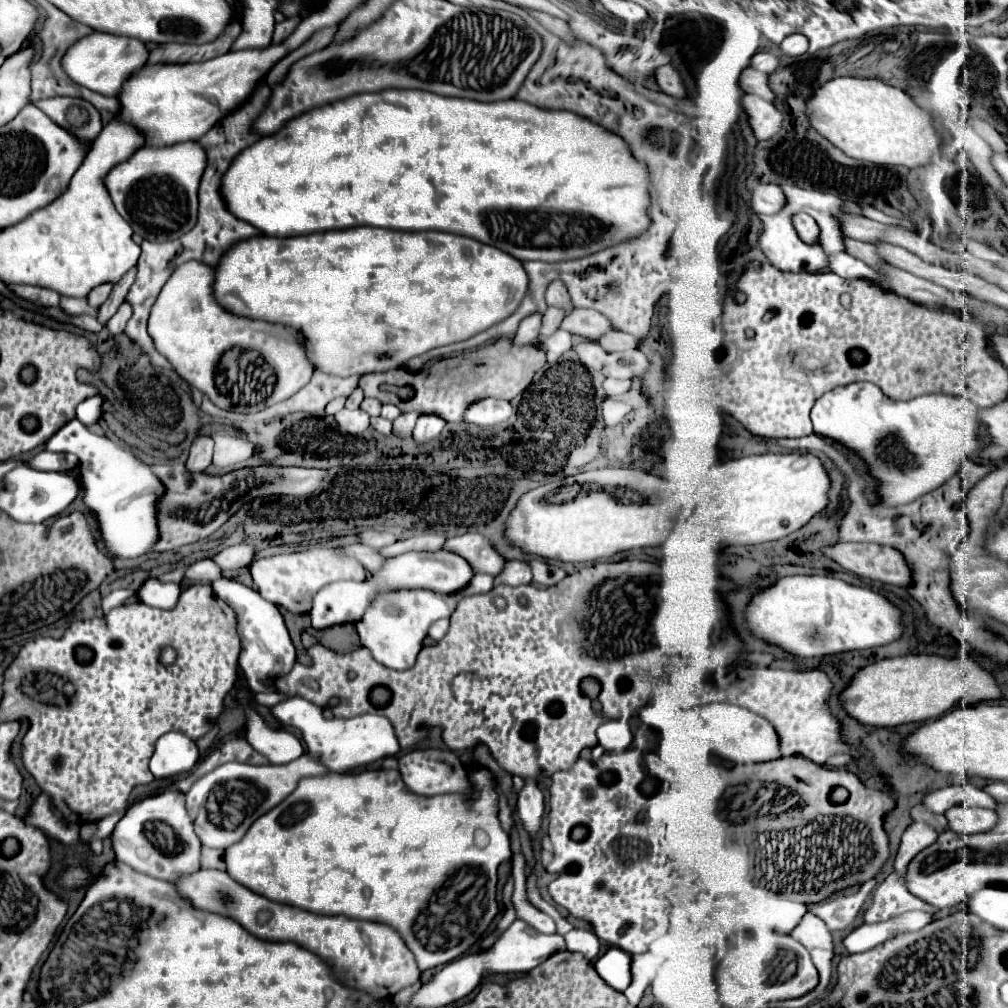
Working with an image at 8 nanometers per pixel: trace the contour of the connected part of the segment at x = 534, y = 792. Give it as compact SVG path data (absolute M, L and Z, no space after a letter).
M525 778L525 784L517 798L517 806L519 806L519 818L523 820L525 830L531 836L535 836L541 826L545 806L543 806L543 794L537 788L537 782L533 778Z

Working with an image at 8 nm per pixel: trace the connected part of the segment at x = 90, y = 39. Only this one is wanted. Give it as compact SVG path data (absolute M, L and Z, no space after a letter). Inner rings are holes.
M93 32L93 34L79 38L67 48L67 52L61 58L61 66L67 72L67 76L79 86L85 86L105 96L117 96L123 80L127 80L127 76L131 76L135 70L145 66L147 58L149 58L149 52L145 44L135 38Z

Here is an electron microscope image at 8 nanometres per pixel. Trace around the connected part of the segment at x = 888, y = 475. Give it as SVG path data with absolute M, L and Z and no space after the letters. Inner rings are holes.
M853 382L823 394L811 410L811 422L815 434L831 438L843 444L845 448L853 450L867 464L869 474L877 480L879 504L887 508L897 508L899 504L909 504L911 500L939 488L939 484L945 484L961 470L965 460L977 458L977 454L983 448L977 434L979 426L983 424L979 414L981 408L961 396L939 392L917 396L907 402L897 402L887 398L871 382Z

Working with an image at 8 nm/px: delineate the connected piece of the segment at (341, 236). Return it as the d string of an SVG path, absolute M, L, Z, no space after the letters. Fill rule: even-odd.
M347 228L344 230L327 230L327 232L315 232L307 236L293 236L293 238L269 238L269 236L255 236L251 240L243 240L239 244L233 244L223 256L219 258L219 264L215 266L215 290L213 296L217 304L227 310L229 314L249 318L249 320L263 320L271 324L285 324L297 330L305 340L307 358L313 364L315 370L321 370L329 376L365 376L375 372L389 372L395 368L401 368L405 362L409 362L415 356L421 356L433 348L447 346L453 342L467 340L483 330L487 330L491 324L497 324L499 320L507 318L519 302L523 300L527 292L527 274L523 272L523 266L517 258L509 256L507 252L487 246L483 242L477 242L467 236L447 234L447 232L391 232L383 228Z

